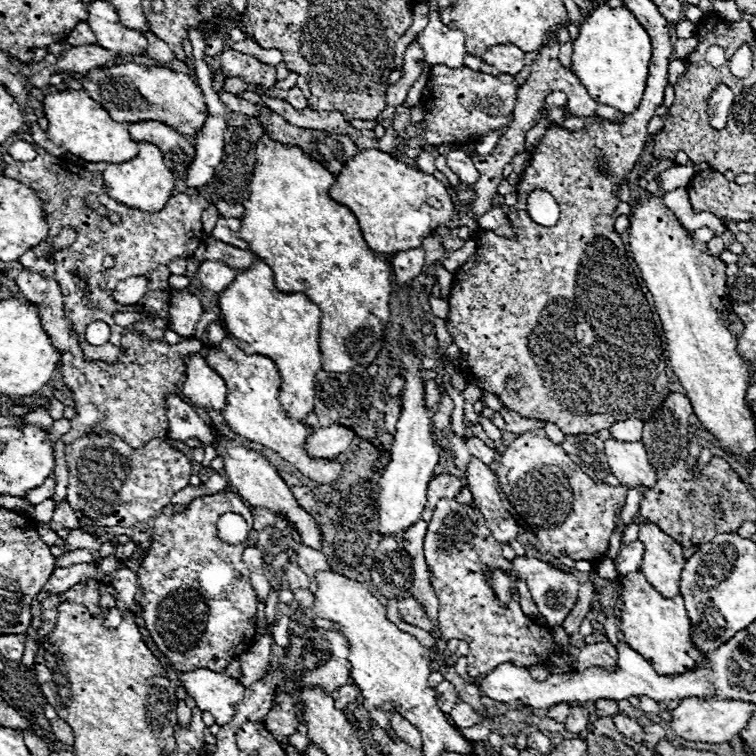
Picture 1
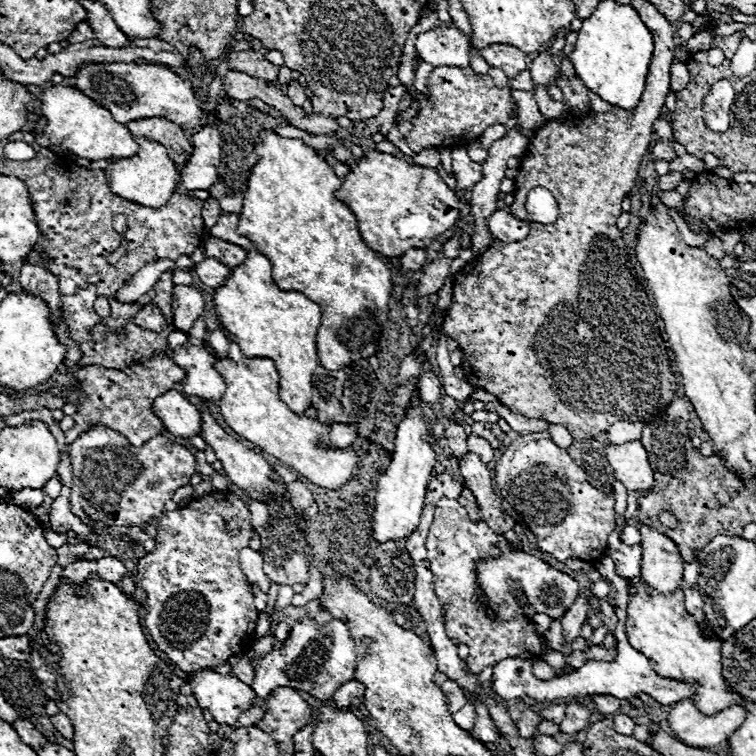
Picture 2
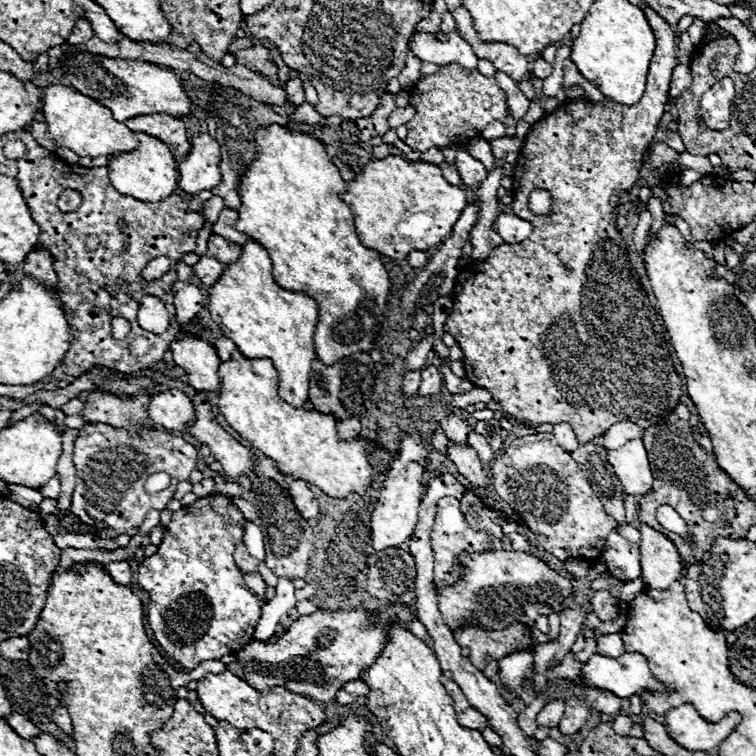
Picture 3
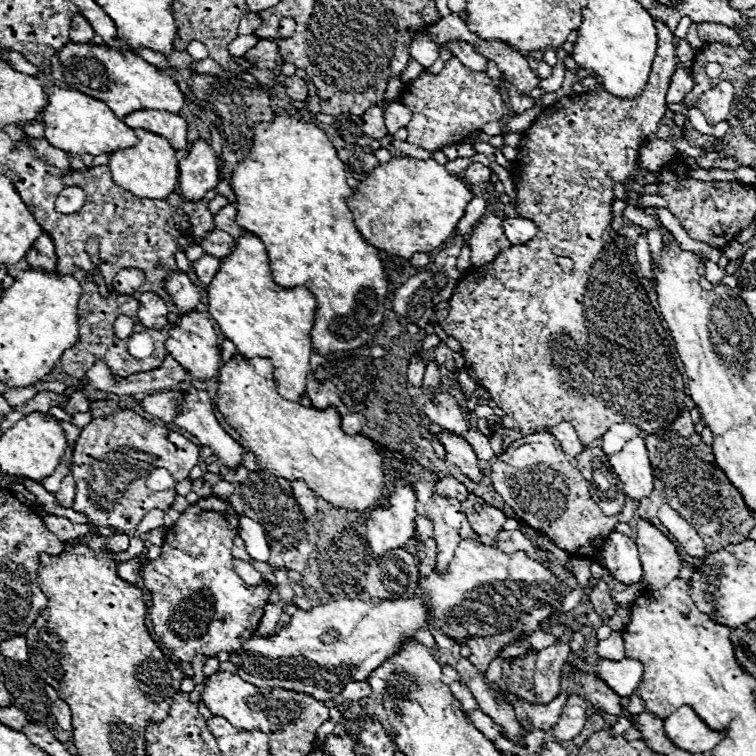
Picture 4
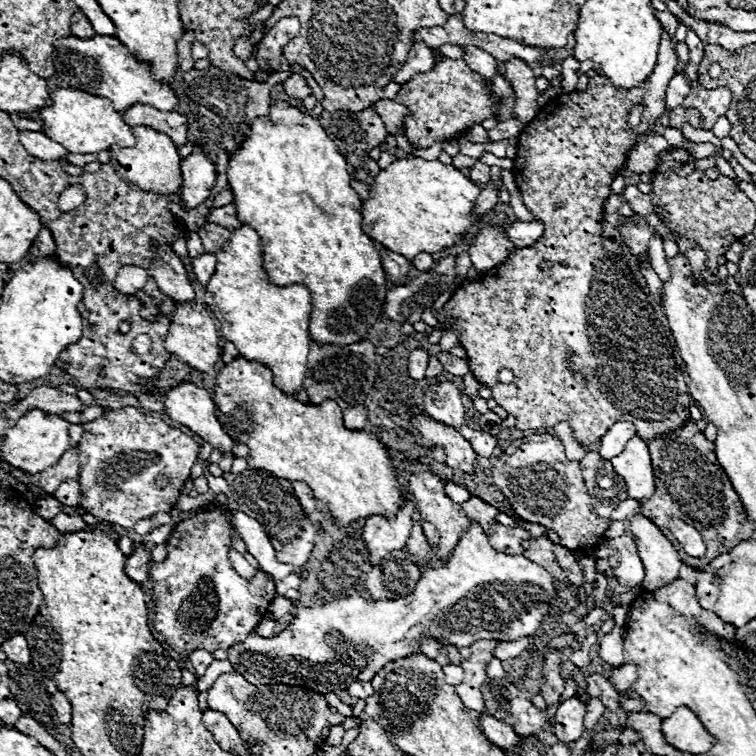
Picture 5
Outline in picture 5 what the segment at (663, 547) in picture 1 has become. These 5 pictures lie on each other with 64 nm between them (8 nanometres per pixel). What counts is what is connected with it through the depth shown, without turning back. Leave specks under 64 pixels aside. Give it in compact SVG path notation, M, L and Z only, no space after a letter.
M636 514L630 520L628 530L638 544L638 554L642 556L646 568L642 588L656 590L676 580L682 560L672 542L662 534L662 530L652 520L646 520L646 516L642 514Z

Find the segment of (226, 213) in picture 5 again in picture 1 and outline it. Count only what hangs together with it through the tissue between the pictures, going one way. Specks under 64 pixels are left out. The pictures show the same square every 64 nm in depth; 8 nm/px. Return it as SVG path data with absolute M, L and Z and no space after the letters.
M220 216L218 222L216 222L216 226L214 226L214 230L210 232L210 236L216 238L216 240L220 240L220 242L234 244L236 248L248 248L248 244L236 236L238 228L240 228L240 220L224 220Z

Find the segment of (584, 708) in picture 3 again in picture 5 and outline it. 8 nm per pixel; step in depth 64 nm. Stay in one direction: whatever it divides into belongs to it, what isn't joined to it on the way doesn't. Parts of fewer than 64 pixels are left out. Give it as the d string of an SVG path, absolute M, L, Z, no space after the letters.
M578 698L564 700L554 716L554 734L560 742L574 742L582 736L584 730L586 706Z

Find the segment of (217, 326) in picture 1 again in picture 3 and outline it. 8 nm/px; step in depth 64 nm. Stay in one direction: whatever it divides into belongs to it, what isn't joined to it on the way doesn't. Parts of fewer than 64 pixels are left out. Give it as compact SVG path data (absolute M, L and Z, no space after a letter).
M224 336L216 338L216 340L214 340L214 346L216 346L216 350L218 350L218 356L220 356L220 360L222 360L222 362L230 360L230 354L232 354L232 350L236 348L236 346L234 346L234 342L232 342L232 340L228 340L228 338L224 338Z

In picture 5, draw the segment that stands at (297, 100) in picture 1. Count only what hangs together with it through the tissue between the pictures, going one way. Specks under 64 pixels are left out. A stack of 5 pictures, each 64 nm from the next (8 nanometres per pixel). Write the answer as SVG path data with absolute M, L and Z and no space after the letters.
M292 74L290 78L286 78L286 80L284 80L284 90L286 90L288 96L300 98L300 100L304 100L306 96L312 94L308 82L306 82L304 76L300 76L300 74Z

